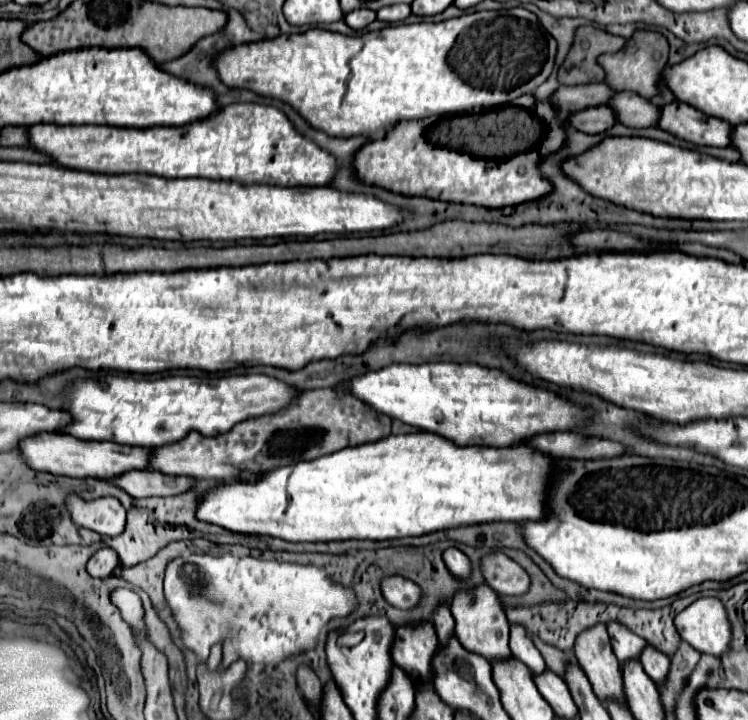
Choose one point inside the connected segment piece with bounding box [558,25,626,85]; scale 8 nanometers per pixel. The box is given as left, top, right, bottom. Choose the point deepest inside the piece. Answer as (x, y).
(580, 66)

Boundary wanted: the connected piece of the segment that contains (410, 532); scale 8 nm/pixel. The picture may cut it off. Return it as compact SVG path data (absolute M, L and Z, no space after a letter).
M410 433L410 435L388 435L380 441L374 443L364 443L358 447L346 447L340 451L334 451L330 455L316 457L312 461L300 461L294 465L284 465L284 467L274 467L256 477L256 481L246 481L240 477L232 477L226 481L216 483L214 487L208 487L200 503L196 507L196 519L204 523L212 523L218 527L224 527L232 533L248 533L248 535L270 535L270 537L280 537L284 541L344 541L344 539L398 539L398 537L416 537L432 531L442 531L442 529L452 529L460 525L476 525L476 523L490 523L490 521L532 521L532 519L542 519L544 515L544 499L546 499L546 481L550 477L550 467L552 459L546 455L540 455L534 449L528 449L526 445L518 447L506 447L506 449L496 449L496 447L456 447L452 441L442 439L440 435L432 433Z

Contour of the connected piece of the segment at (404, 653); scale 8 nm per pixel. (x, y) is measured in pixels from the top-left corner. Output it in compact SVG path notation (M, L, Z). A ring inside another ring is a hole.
M420 625L420 627L398 627L396 629L396 639L392 645L392 661L406 671L406 675L412 679L412 683L428 683L432 685L432 659L438 651L440 643L436 639L434 625Z

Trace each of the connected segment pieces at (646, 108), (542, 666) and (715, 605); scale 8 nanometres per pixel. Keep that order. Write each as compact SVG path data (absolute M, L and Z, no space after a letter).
M622 91L610 101L610 105L612 105L612 109L616 109L618 121L626 127L642 129L642 127L656 127L658 125L660 109L636 93Z
M512 625L510 629L510 651L514 659L522 661L532 671L532 675L542 675L546 671L546 663L540 651L534 647L530 637L526 635L526 629L520 625Z
M716 597L696 599L684 611L680 611L680 615L676 615L674 625L680 633L680 637L700 653L722 657L732 649L730 647L730 643L732 643L732 625L728 623L728 613L724 611L724 603L720 603L720 599L716 599Z

